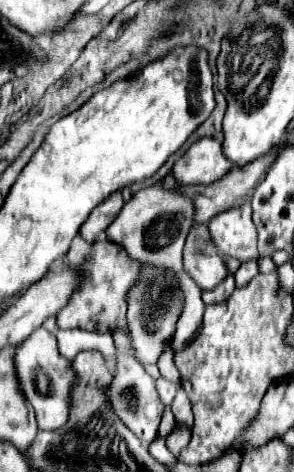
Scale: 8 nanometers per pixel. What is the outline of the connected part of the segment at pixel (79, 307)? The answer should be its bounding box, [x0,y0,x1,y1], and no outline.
[58,232,150,332]

